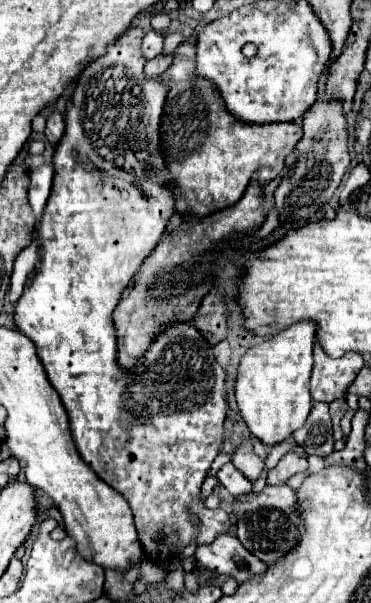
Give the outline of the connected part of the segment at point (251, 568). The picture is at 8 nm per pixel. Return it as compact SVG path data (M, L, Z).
M230 533L218 535L210 545L200 545L194 557L206 569L214 573L226 573L238 583L244 583L252 575L260 575L266 571L266 565L250 551L246 551L238 537Z

